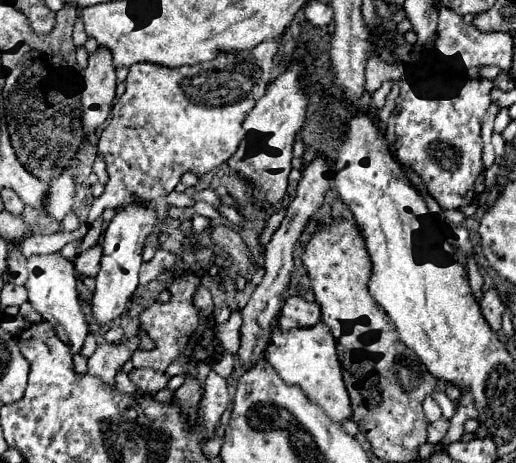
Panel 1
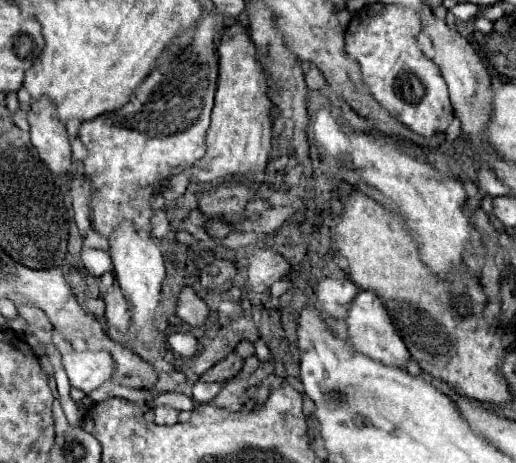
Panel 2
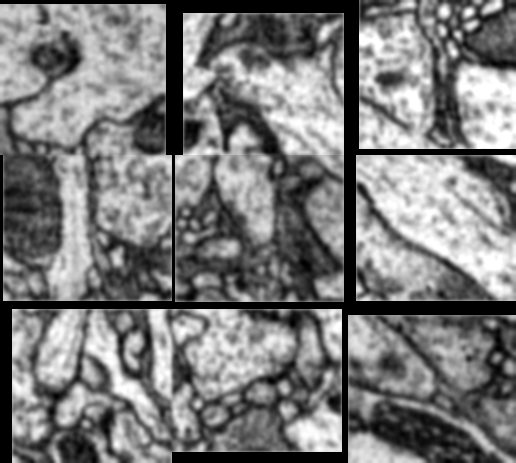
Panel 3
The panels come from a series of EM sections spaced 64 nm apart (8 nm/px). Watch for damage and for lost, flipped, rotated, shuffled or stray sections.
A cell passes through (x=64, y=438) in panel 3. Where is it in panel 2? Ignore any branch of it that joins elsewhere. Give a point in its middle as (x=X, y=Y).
(x=76, y=455)

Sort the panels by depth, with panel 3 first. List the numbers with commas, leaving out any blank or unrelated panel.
3, 1, 2

